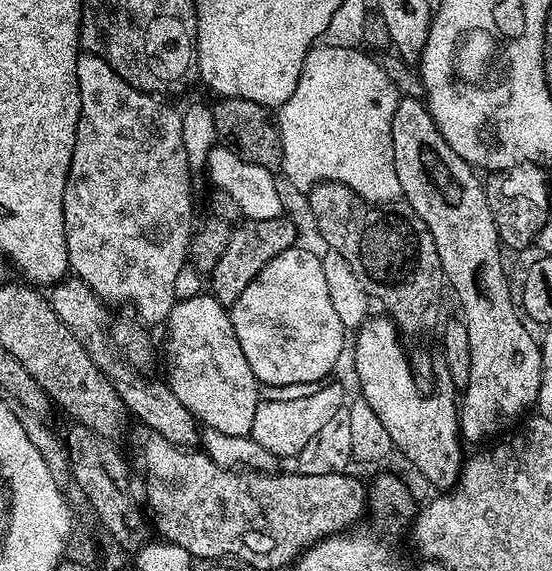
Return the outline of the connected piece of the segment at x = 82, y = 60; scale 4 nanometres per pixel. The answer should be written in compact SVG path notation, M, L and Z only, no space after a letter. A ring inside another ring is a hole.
M82 51L77 58L77 85L81 95L81 117L75 134L75 150L69 167L67 186L63 194L63 222L65 223L65 237L67 238L67 254L69 255L69 267L76 279L82 280L102 302L110 305L121 304L126 300L143 319L144 323L157 324L168 321L169 312L176 301L175 278L178 277L180 268L187 264L189 254L189 242L193 239L195 231L195 219L193 220L193 188L189 185L191 169L188 164L187 153L183 148L182 127L180 111L175 110L169 104L164 104L164 99L156 95L141 92L135 86L131 86L103 58L95 54Z

